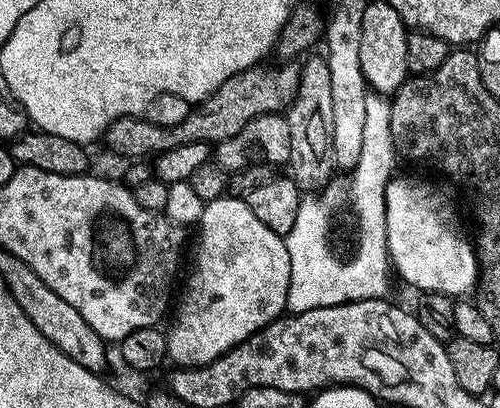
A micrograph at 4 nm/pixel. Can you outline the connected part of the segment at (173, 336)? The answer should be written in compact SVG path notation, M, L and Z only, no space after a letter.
M224 196L206 203L201 220L197 223L199 247L195 250L195 271L187 282L183 303L175 314L175 323L166 331L167 353L176 367L204 366L229 352L237 344L274 322L287 310L290 258L286 241L274 234L247 207L239 196Z

